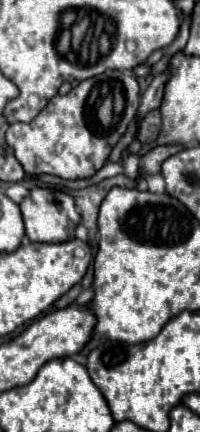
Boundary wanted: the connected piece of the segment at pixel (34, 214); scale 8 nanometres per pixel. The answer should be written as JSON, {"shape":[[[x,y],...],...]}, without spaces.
{"shape":[[[40,186],[32,188],[30,194],[20,202],[20,210],[22,210],[24,224],[26,224],[26,236],[32,242],[44,242],[44,244],[66,242],[68,238],[74,238],[76,226],[80,222],[80,214],[76,210],[74,198],[54,188],[40,188]]]}

